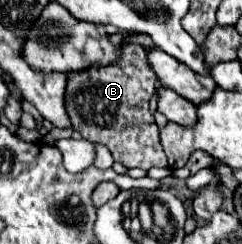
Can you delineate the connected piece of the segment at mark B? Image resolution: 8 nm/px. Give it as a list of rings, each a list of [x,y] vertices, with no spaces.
[[[123,43],[119,57],[113,65],[97,65],[83,69],[81,73],[67,75],[65,109],[75,131],[91,143],[103,143],[115,157],[115,161],[129,167],[167,167],[159,131],[149,111],[149,101],[155,93],[157,77],[151,71],[145,49],[137,43]]]

